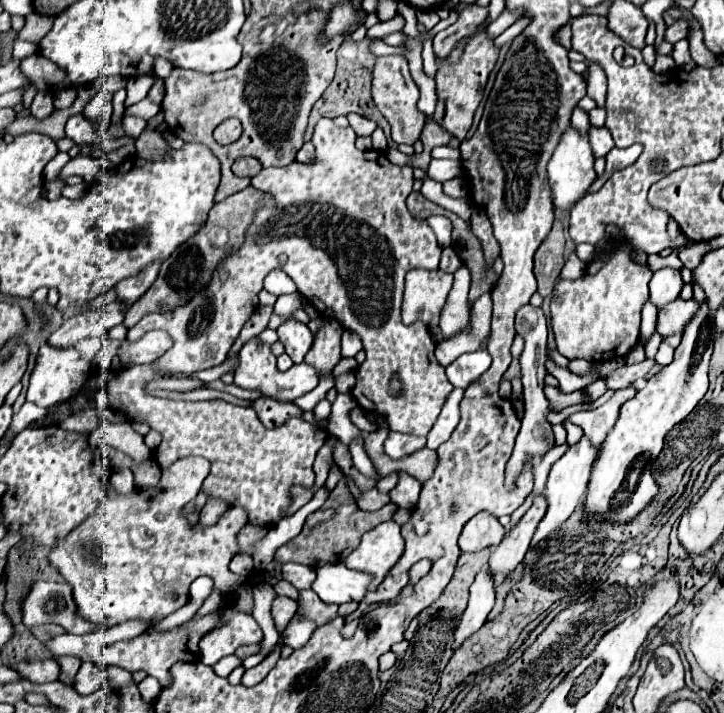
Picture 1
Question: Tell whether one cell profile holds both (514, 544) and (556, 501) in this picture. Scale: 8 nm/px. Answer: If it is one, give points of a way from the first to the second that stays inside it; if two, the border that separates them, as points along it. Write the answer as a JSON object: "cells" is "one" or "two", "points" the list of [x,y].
{"cells":"two","points":[[530,548],[530,544],[535,529],[537,528],[537,525],[541,522],[541,519],[545,516],[546,513],[545,493]]}

